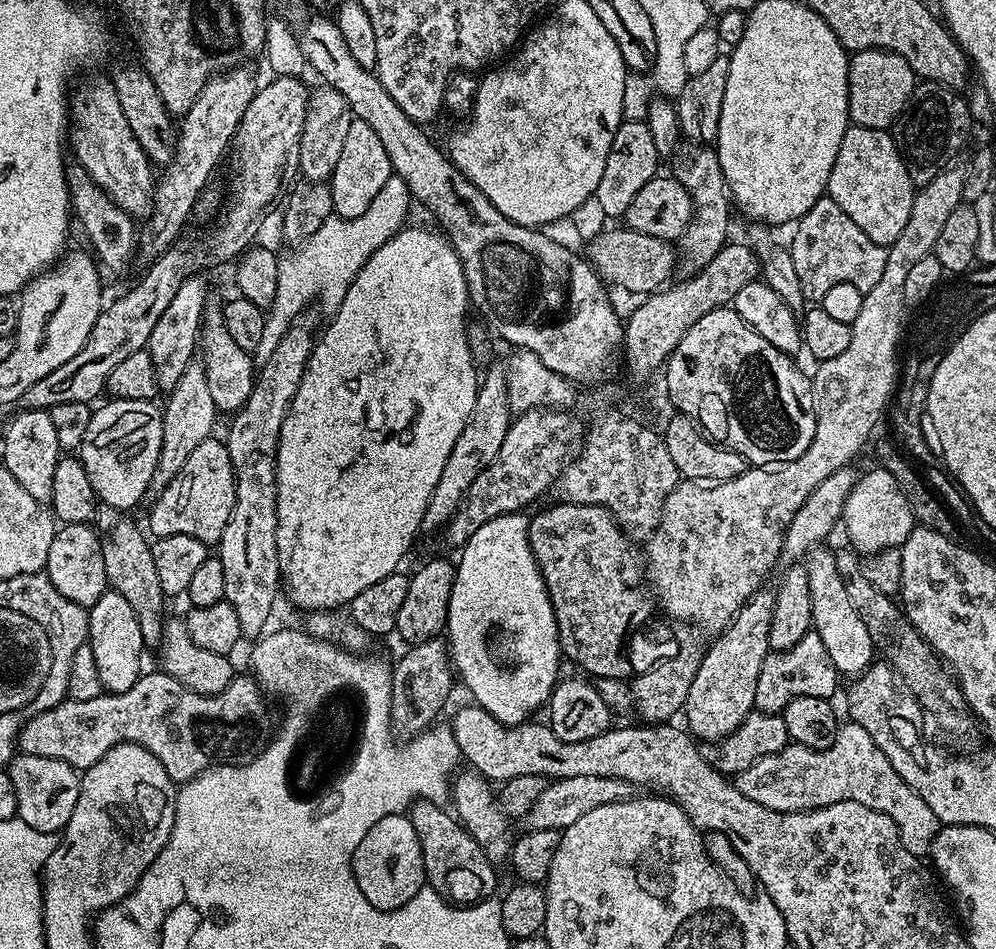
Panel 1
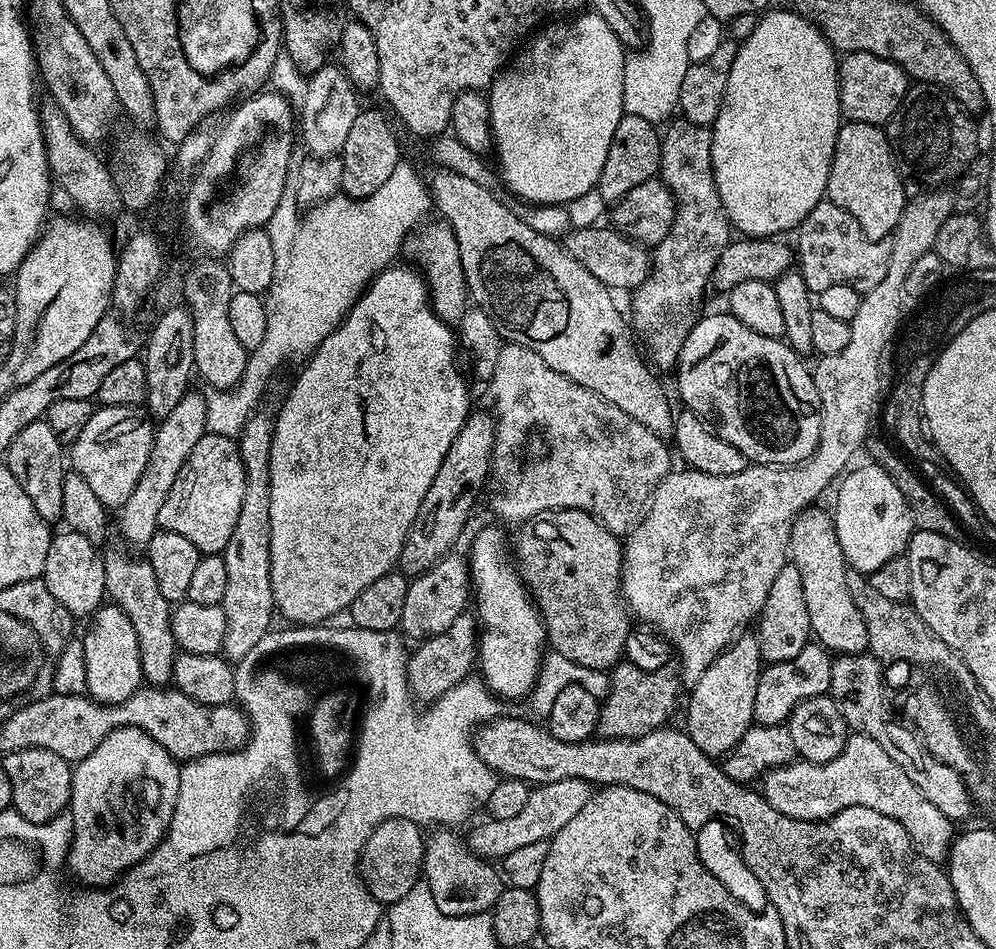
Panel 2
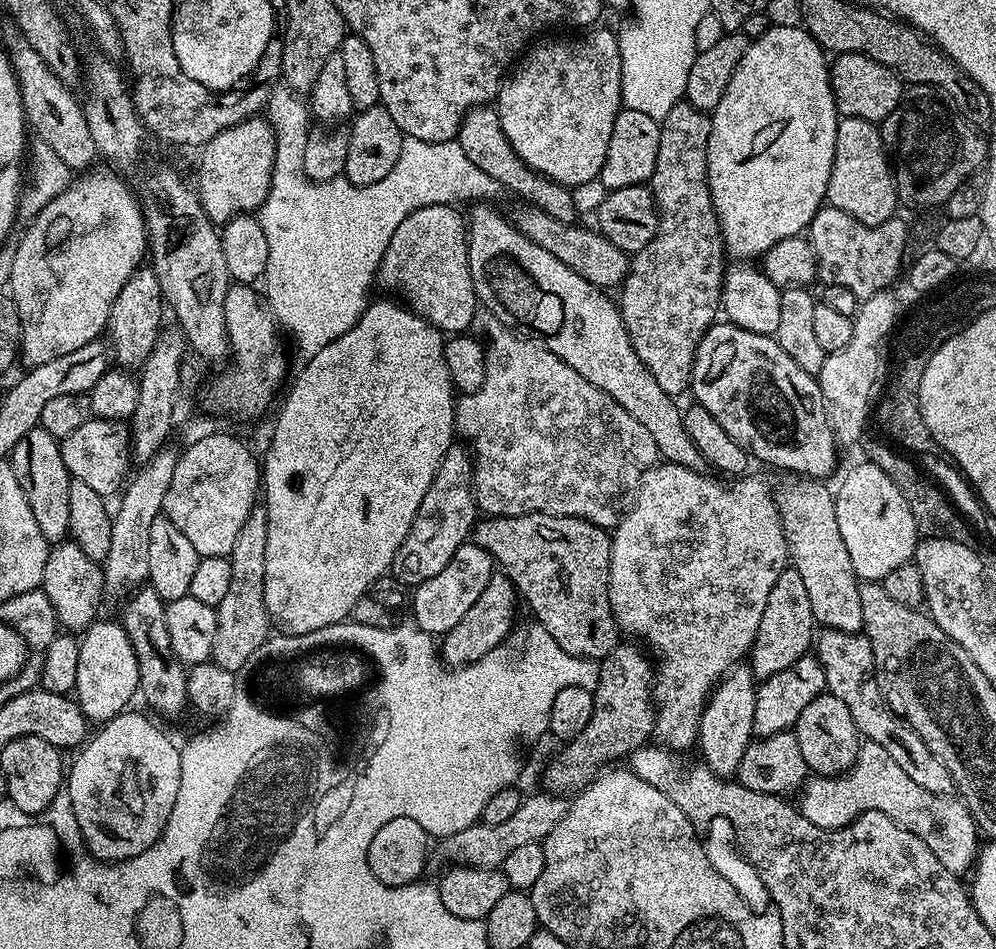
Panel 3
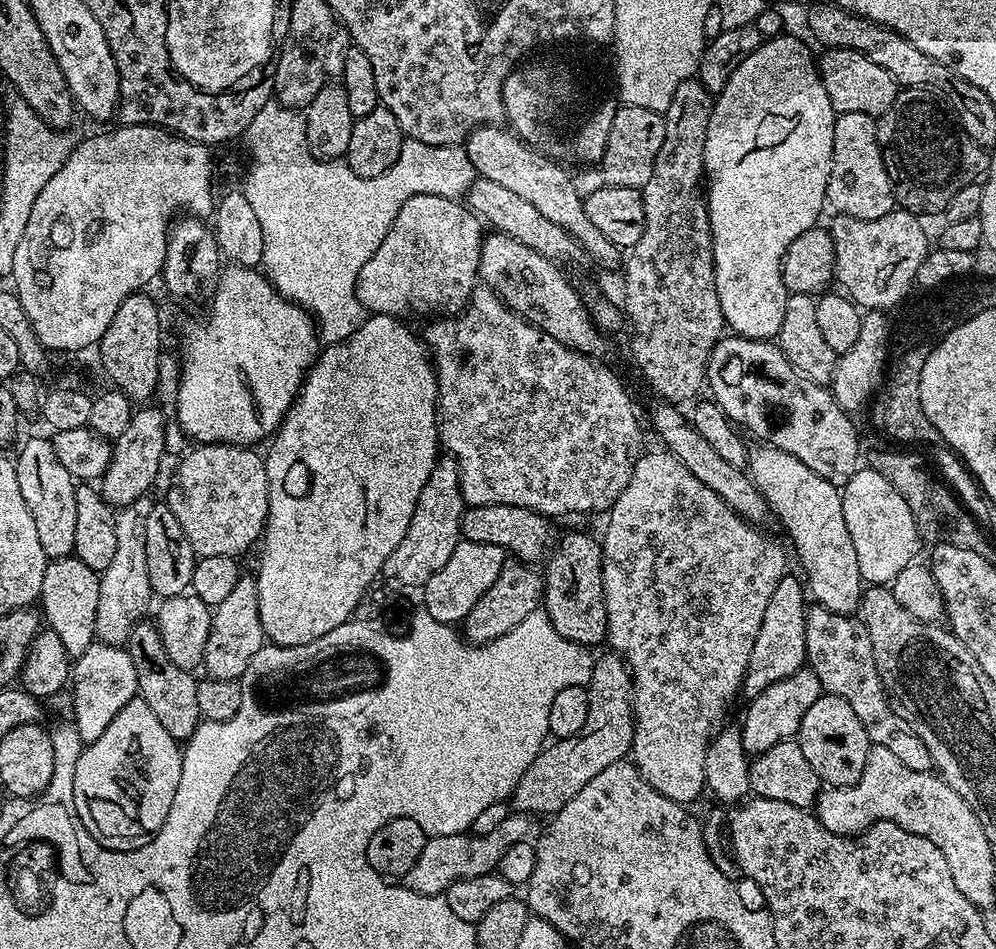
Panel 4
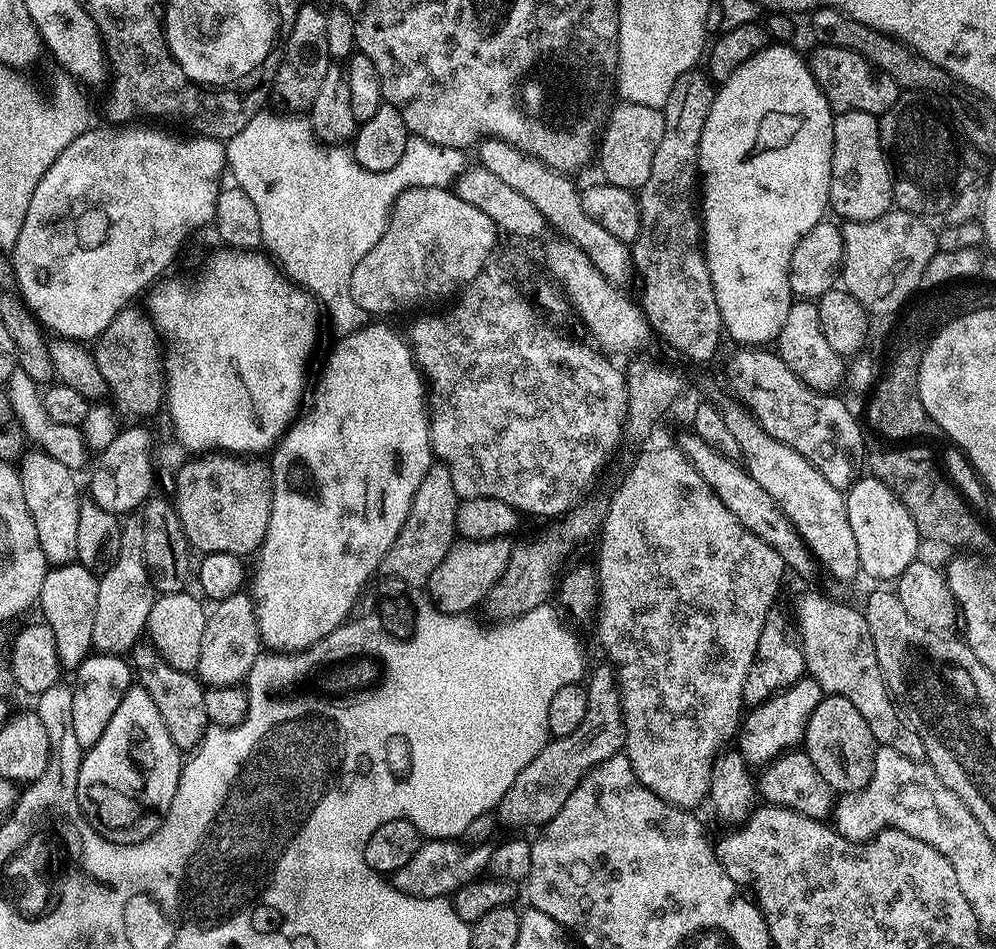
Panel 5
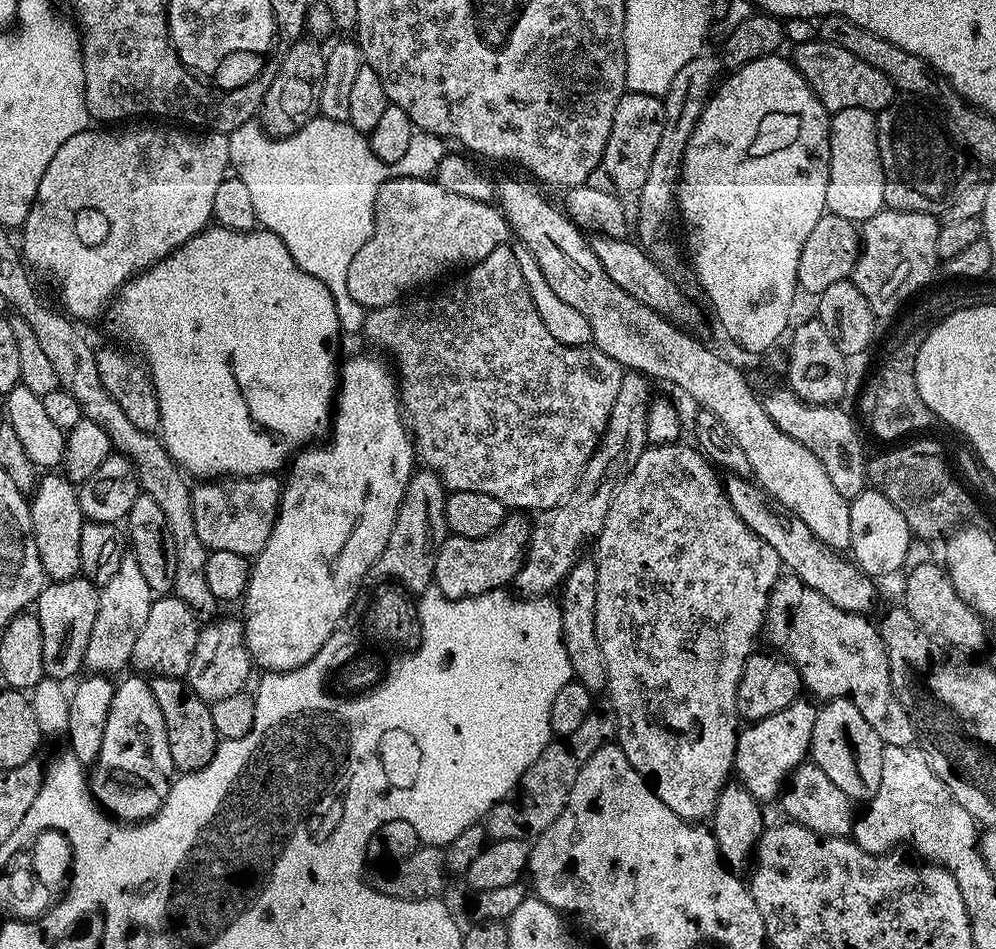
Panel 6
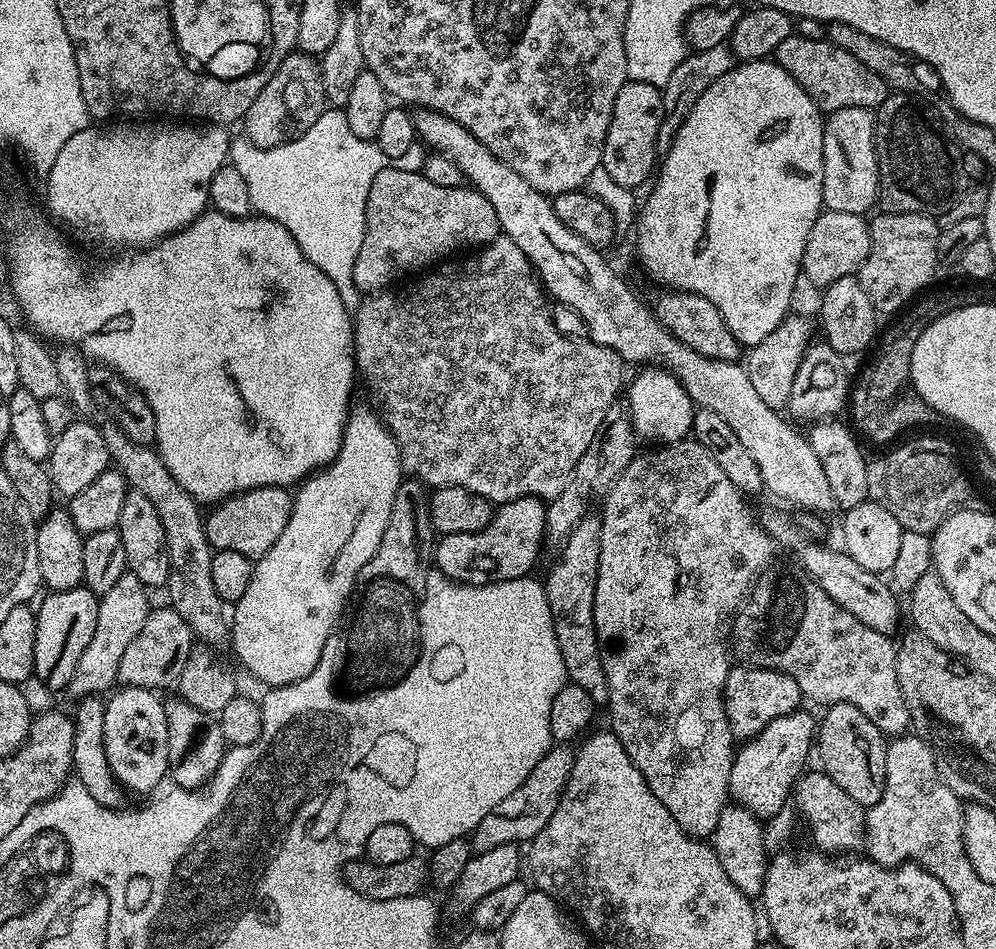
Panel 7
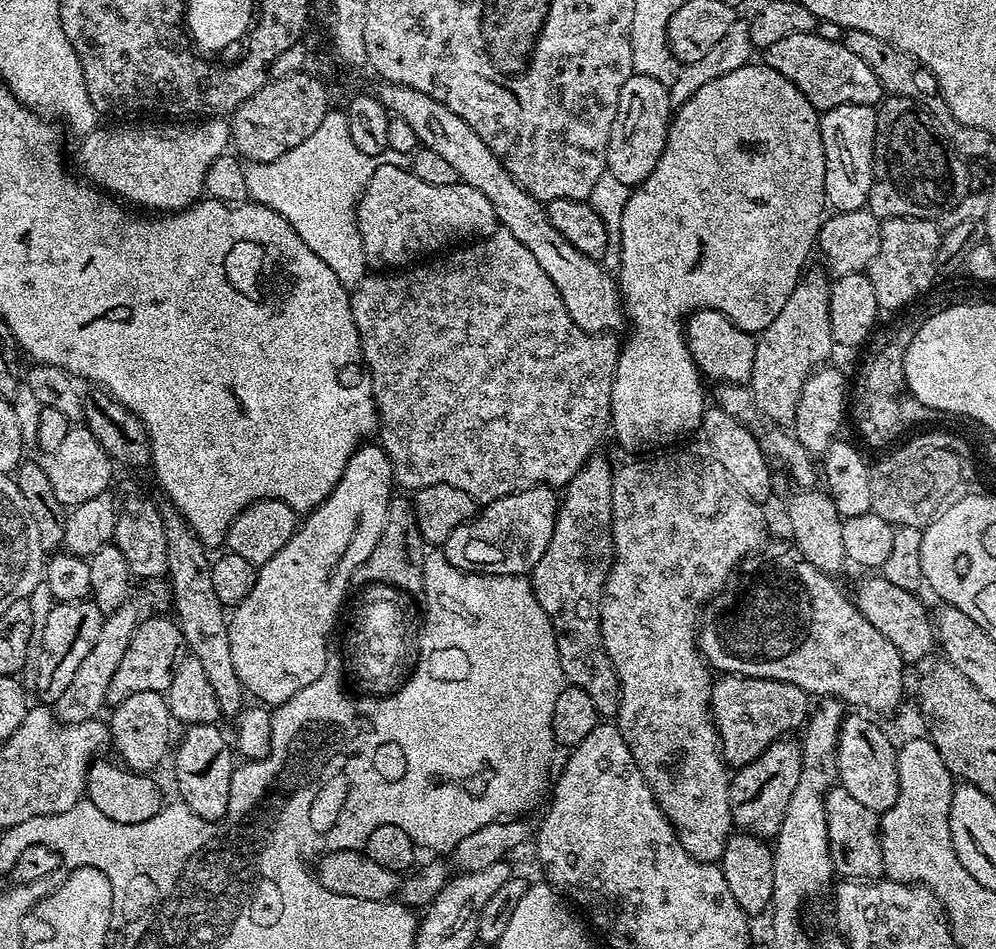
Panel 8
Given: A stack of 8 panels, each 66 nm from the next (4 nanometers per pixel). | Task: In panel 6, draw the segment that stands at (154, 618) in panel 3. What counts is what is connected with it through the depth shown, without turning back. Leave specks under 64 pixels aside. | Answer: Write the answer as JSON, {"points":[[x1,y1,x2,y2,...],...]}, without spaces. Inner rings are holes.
{"points":[[153,675,150,683,154,702,158,702,158,710,162,710,166,722,166,742,170,742,173,769,185,773,206,766,218,743,209,701,198,698,187,682,174,676]]}

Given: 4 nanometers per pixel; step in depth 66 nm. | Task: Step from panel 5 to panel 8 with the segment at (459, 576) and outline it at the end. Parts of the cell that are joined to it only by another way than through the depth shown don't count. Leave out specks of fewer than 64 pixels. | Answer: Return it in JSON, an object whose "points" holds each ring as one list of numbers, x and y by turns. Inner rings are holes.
{"points":[[546,484,487,501,471,520,446,538,444,557,458,570,481,572,483,576,528,576,554,538,557,507,557,489]]}

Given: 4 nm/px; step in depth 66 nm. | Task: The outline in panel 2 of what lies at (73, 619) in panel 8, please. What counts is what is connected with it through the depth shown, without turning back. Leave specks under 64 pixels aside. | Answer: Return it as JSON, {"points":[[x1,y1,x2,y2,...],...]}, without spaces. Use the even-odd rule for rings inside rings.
{"points":[[61,530,53,535,50,550,46,550,46,566,42,579,50,594,54,594,57,602,73,617,91,617,105,603,106,574,101,549,77,532]]}

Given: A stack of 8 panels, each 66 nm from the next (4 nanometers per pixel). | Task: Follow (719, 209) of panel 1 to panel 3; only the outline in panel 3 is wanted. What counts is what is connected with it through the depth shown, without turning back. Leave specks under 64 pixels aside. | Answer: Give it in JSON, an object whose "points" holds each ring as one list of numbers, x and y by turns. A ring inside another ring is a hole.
{"points":[[690,103,676,104,674,110,666,114,660,125,658,162,650,181,652,197,656,200,656,213,660,216,658,230,648,245,631,257,630,271,618,292,620,317,624,319,634,354,638,354,638,358,642,358,642,366,654,374,654,382,658,382,658,386,662,386,662,390,674,398,679,397,679,392,689,391,696,347,708,329,717,323,722,308,726,268,720,263,726,260,726,253,712,191,708,189,708,139,711,129,711,115]]}

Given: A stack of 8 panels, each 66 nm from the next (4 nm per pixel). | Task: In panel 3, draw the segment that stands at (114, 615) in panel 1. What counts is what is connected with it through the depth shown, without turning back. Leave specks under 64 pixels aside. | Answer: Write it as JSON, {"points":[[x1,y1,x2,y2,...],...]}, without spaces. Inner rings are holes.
{"points":[[97,619,79,637,78,678,74,689,74,699,82,714,96,726,103,726,129,707,132,695,137,695,138,658,134,658,134,646,126,634,123,623]]}

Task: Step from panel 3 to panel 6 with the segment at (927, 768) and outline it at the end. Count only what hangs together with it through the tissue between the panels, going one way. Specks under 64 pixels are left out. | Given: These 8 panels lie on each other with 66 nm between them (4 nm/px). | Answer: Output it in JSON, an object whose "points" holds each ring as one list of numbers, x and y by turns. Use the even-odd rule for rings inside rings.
{"points":[[781,574,768,599,768,614,764,617,763,635,768,635,771,647,778,650,779,655,790,661,798,670,800,683,805,689,813,692,813,697,821,696,821,701,850,699,854,706,874,726,874,734,885,746,913,747,917,743,916,727,906,714,902,702,898,702,896,692,890,682,890,662,886,654,886,646,880,637,880,629,875,623,868,621,867,615,858,612,847,612,834,602,826,602,818,590,806,586,797,576]]}

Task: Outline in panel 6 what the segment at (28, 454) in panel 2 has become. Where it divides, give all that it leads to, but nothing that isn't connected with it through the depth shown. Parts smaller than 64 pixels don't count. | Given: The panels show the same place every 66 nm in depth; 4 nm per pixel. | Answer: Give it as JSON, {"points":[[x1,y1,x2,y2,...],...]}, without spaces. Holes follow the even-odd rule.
{"points":[[44,474,36,481,30,496,34,546,38,546,38,558,49,581,75,580,81,575,82,526,86,522,80,509,77,485,63,474]]}

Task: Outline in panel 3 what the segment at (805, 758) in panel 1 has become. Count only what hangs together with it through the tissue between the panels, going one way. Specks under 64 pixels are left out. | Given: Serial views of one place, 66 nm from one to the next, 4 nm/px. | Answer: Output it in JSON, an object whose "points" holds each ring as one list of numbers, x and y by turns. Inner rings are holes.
{"points":[[864,740,858,750,854,766,841,776,816,776,805,783,799,793,800,812,814,826,823,828,845,828,850,821,856,820,863,812,881,812,886,814,900,828,910,830,946,866,946,870,964,874,976,863,978,829,976,819,968,813,963,800,945,794,939,796,914,782,894,758,878,742]]}

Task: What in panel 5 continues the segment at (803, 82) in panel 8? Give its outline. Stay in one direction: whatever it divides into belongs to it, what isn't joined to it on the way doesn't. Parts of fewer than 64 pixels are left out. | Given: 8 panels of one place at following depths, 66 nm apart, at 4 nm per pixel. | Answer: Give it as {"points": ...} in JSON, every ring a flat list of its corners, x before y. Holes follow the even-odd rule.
{"points":[[820,44,812,53,807,53,808,69,814,74,818,86,824,91,833,113,865,112,879,117,894,102,900,99,902,89,899,84,882,70,878,70,862,54,854,54,854,50,839,48,833,44]]}

